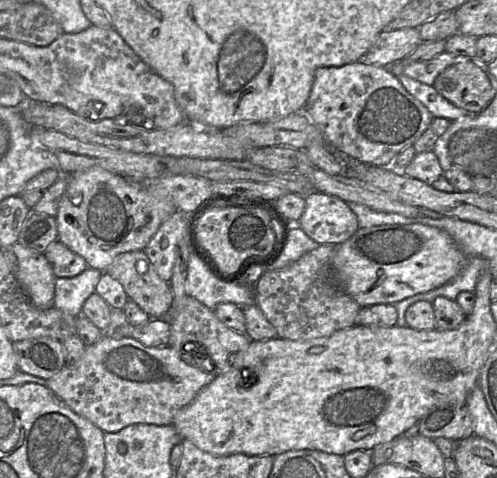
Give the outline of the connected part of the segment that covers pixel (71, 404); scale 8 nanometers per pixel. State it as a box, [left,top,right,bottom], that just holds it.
[46,336,214,433]

